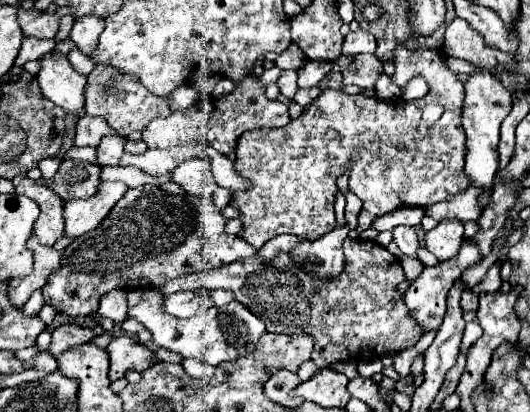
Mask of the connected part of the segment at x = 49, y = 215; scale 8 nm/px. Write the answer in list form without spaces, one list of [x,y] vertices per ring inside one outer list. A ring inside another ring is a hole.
[[[24,178],[16,186],[16,194],[28,196],[38,202],[40,216],[34,222],[34,234],[42,244],[54,244],[64,234],[64,202],[48,186],[40,186],[30,178]]]

